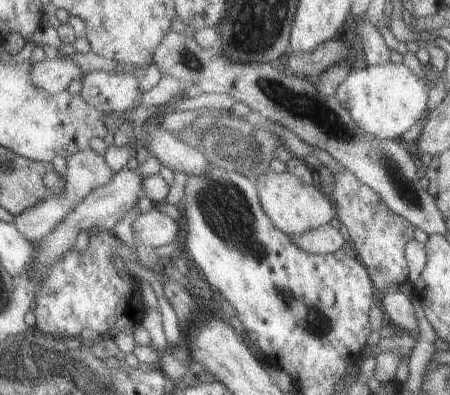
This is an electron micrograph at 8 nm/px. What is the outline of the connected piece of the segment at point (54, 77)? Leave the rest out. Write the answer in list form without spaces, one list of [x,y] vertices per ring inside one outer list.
[[[70,57],[43,59],[41,62],[32,63],[30,66],[30,84],[42,88],[46,93],[56,93],[66,90],[69,82],[81,79],[87,73],[81,71]]]

